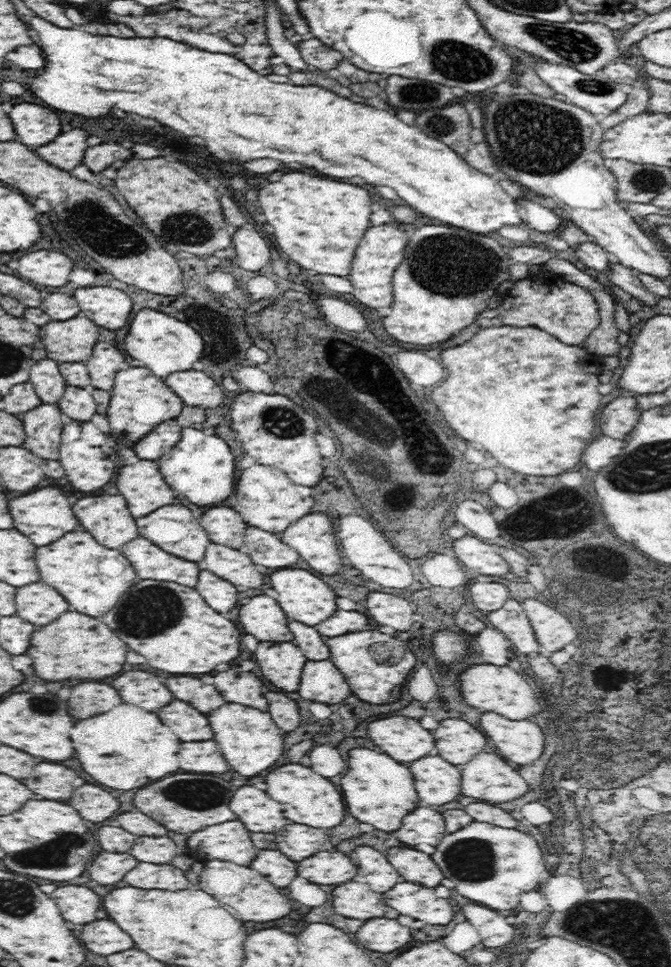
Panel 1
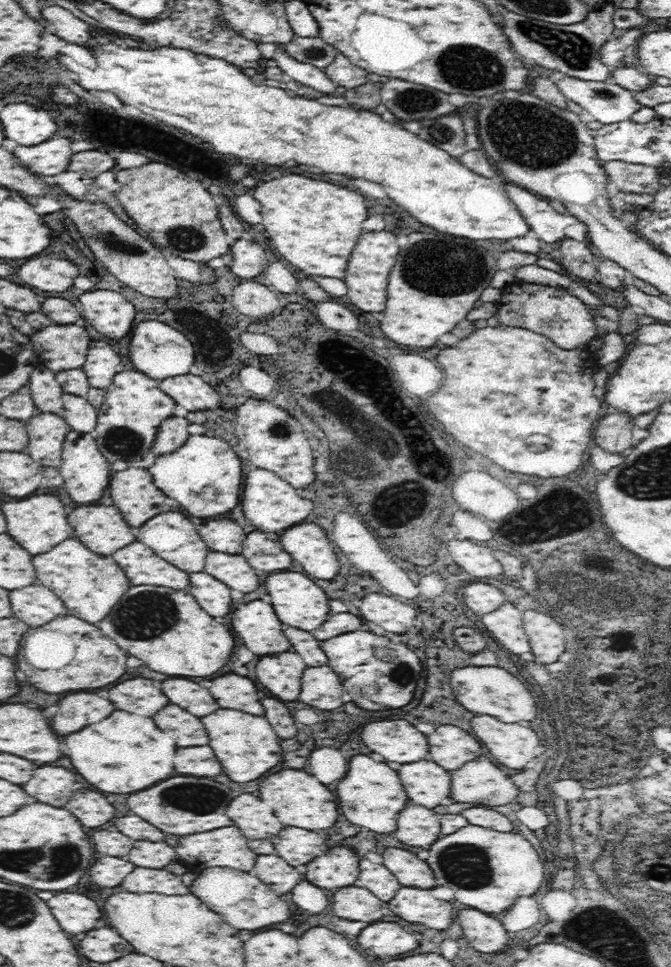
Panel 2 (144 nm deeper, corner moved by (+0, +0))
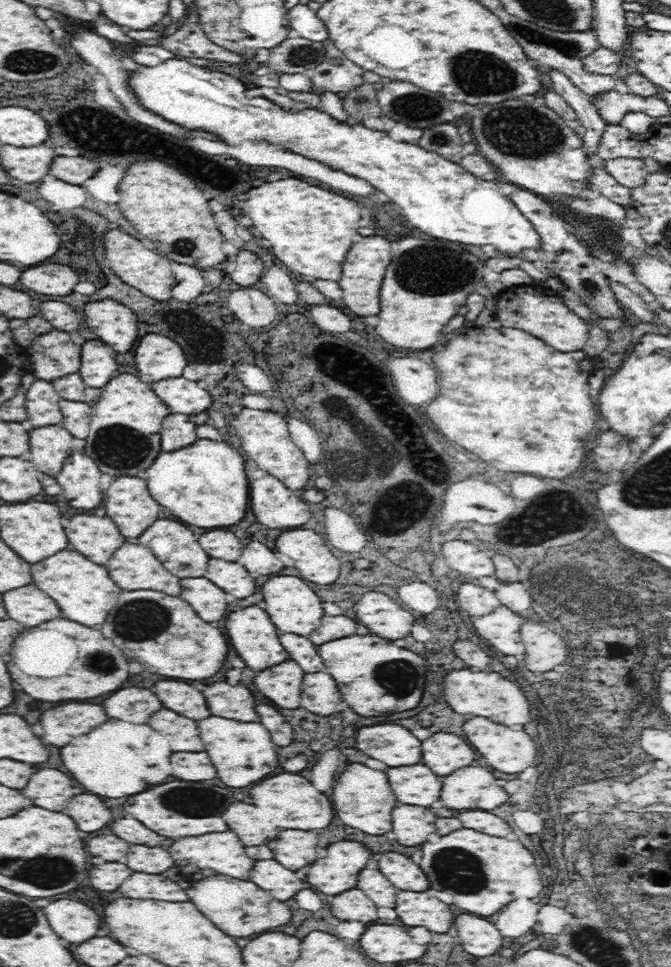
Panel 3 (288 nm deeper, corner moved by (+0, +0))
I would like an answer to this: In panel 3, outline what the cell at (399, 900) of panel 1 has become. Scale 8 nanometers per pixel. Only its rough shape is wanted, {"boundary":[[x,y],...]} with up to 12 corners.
{"boundary":[[398,892],[406,926],[444,934],[456,908],[428,892]]}

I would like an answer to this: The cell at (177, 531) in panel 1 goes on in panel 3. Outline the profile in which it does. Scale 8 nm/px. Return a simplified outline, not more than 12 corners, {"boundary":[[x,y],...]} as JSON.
{"boundary":[[160,516],[134,540],[168,572],[206,576],[210,556],[190,528]]}

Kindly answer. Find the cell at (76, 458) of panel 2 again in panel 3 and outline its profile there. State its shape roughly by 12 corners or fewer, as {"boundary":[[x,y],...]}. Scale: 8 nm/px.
{"boundary":[[70,454],[58,484],[72,508],[104,502],[100,468],[84,454]]}

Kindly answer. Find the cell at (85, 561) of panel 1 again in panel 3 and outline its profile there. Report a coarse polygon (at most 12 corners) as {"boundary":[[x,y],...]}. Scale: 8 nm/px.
{"boundary":[[72,548],[32,564],[62,618],[100,628],[122,588]]}

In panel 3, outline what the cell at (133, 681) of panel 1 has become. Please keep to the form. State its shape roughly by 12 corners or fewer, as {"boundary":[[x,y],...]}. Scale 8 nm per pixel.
{"boundary":[[146,688],[104,700],[110,718],[146,724],[162,704]]}

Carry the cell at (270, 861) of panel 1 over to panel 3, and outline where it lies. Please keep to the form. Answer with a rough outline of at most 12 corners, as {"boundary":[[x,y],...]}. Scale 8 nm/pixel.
{"boundary":[[276,860],[256,862],[250,880],[276,900],[290,900],[308,882]]}

